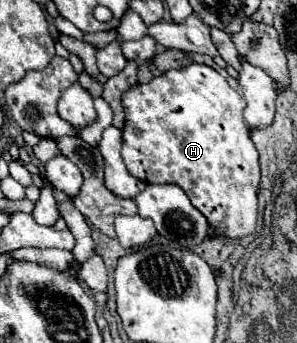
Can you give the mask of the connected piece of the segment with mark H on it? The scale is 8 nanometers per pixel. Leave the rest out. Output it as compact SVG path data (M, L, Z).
M192 63L184 69L172 69L172 71L166 71L164 75L160 77L154 77L150 83L144 83L144 85L134 85L132 89L128 89L122 97L122 103L124 103L124 111L126 111L126 125L124 125L124 143L122 143L122 159L126 163L126 169L130 175L134 175L136 179L140 181L146 181L146 183L176 183L184 189L184 193L190 197L192 205L202 213L206 215L206 219L210 221L210 229L214 231L214 235L228 235L232 239L236 237L244 237L244 235L250 235L254 233L256 229L256 223L258 223L258 183L260 183L260 163L259 153L250 139L250 129L248 125L244 123L244 117L242 117L242 111L246 107L246 101L242 97L242 93L238 93L236 89L232 89L226 79L212 67L208 65L200 65L200 63Z

